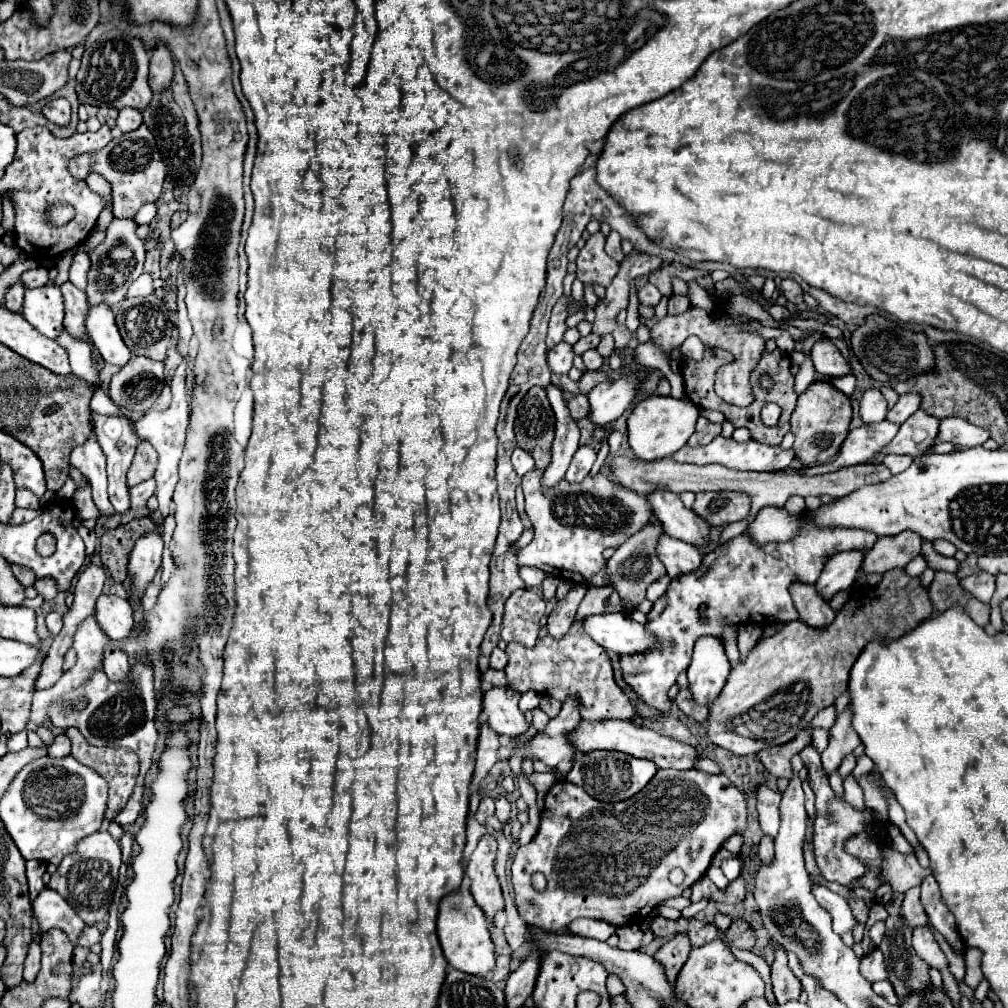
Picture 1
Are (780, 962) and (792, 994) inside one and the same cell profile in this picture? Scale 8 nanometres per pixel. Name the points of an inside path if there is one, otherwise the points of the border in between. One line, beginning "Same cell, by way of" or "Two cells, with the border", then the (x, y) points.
Same cell, by way of (791, 986)

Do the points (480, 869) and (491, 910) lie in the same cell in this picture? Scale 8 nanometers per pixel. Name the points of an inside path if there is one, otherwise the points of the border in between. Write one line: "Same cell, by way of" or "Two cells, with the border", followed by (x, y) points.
Same cell, by way of (486, 872)

